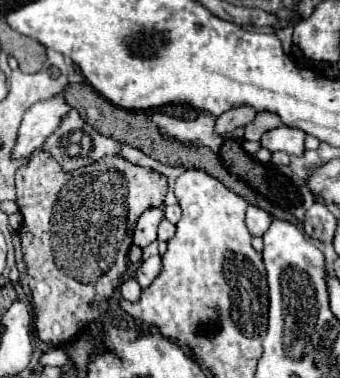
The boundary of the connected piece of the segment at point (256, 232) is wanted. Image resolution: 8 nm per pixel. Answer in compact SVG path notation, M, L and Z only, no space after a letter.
M249 204L247 206L247 214L245 214L245 224L247 224L247 228L249 228L249 232L253 236L263 236L263 232L271 224L271 216L263 208Z

